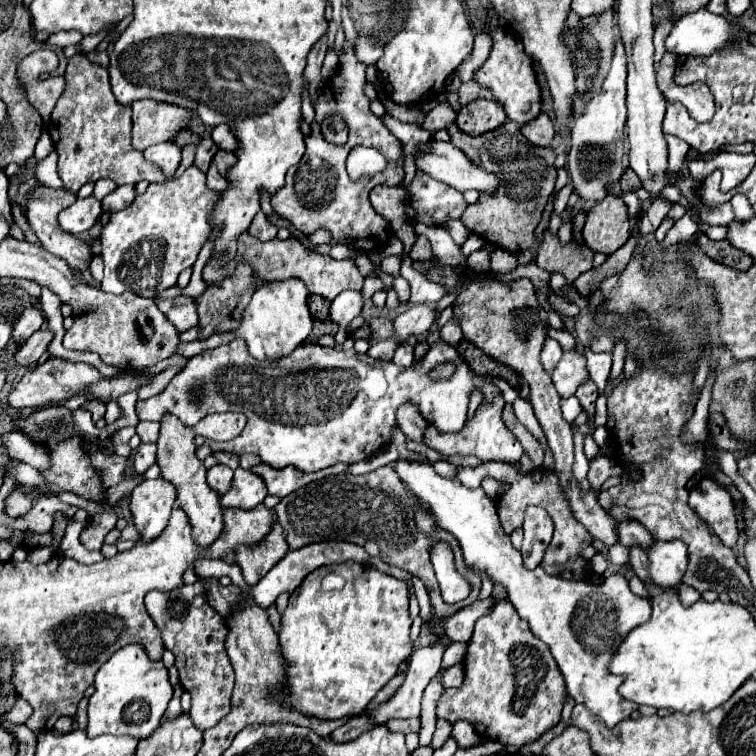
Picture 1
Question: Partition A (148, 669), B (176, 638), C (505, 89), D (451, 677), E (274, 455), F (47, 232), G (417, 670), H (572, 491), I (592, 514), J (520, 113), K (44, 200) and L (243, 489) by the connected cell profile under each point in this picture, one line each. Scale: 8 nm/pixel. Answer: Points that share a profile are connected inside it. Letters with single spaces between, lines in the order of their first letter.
A
B
C J
D
E
F K
G
H I
L

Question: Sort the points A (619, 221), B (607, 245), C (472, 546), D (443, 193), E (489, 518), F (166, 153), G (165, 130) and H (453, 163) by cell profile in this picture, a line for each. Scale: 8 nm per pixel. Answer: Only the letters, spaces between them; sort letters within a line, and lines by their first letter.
A B
C E
D
F
G
H

